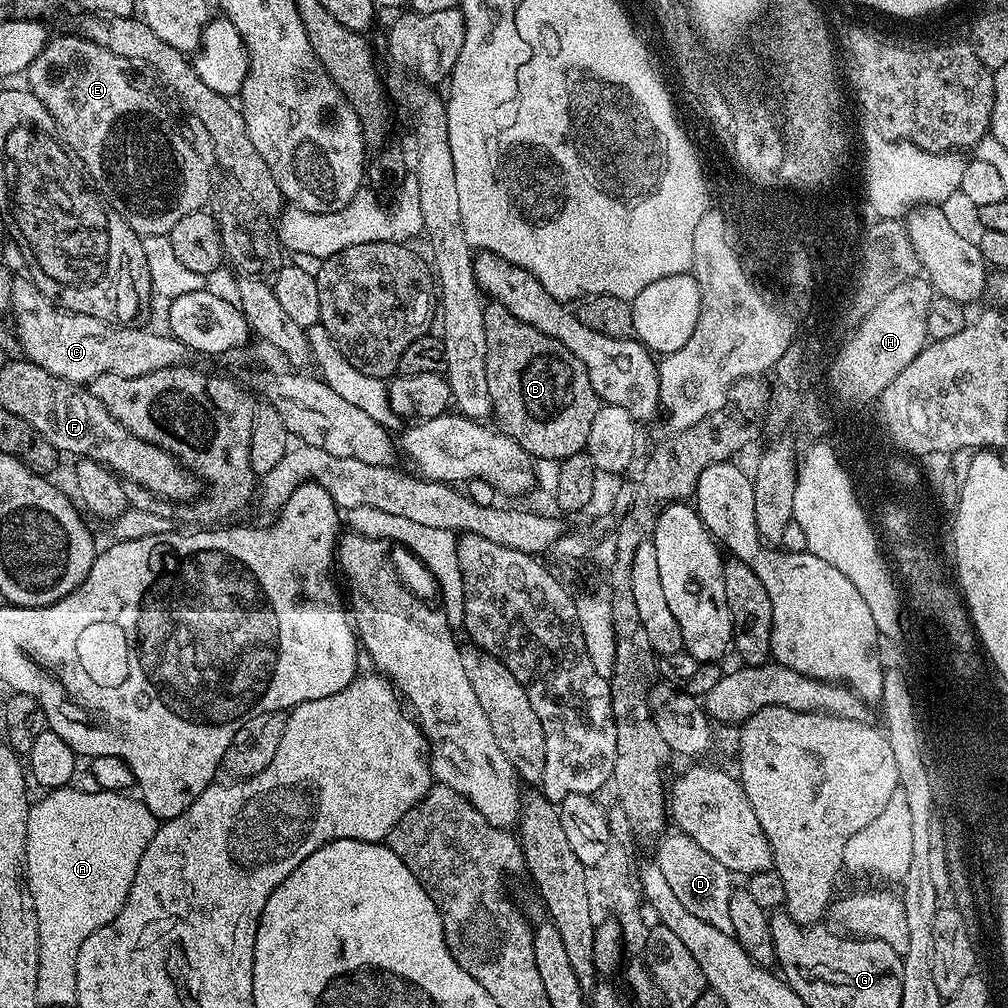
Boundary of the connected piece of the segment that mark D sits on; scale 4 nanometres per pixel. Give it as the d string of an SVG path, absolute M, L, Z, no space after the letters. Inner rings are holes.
M679 830L673 833L673 836L665 835L665 840L657 846L654 863L662 870L662 875L666 877L670 890L674 890L678 902L682 902L682 906L686 906L694 918L702 918L702 922L710 922L710 926L732 933L734 922L730 922L730 898L734 891L733 873L722 866L718 858L710 858L710 854L706 854L706 850L702 850L694 838L685 836Z

